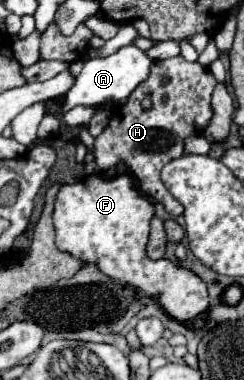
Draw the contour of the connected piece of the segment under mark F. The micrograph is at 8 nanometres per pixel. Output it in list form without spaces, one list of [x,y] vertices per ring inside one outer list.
[[[124,173],[114,179],[88,175],[74,185],[60,187],[54,209],[56,247],[88,265],[96,263],[100,271],[124,285],[142,289],[154,297],[176,321],[194,319],[198,313],[208,309],[208,287],[192,271],[174,265],[168,259],[148,259],[144,249],[148,243],[152,217],[152,203],[138,193],[130,175]]]

